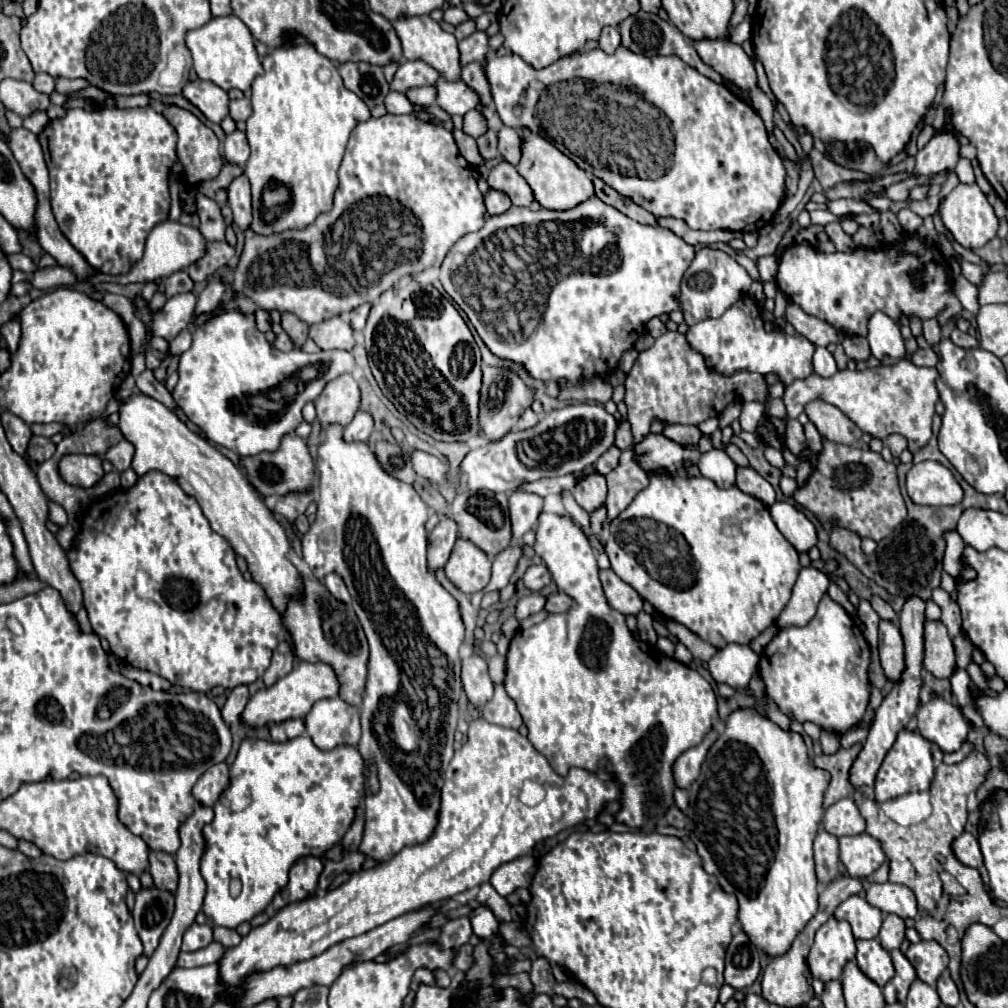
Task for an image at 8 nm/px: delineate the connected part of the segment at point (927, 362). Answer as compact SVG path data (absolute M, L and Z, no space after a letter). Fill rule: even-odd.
M926 348L926 350L918 350L912 358L912 362L916 366L936 366L938 364L938 354L932 350L932 348Z

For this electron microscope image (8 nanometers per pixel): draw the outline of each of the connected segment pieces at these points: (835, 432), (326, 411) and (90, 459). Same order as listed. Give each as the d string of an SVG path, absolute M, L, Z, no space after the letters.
M814 400L806 406L806 414L810 422L816 424L818 432L836 444L852 444L862 438L862 430L836 406L824 402L824 400Z
M342 374L330 380L314 404L322 426L348 426L352 422L352 416L358 412L360 404L360 390L356 380L350 374Z
M66 454L58 462L58 472L64 482L76 484L82 488L94 486L102 476L102 462L98 456L88 454Z

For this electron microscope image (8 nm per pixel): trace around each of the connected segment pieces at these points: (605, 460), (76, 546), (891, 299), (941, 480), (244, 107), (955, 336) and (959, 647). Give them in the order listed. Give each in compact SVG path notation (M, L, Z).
M614 444L614 446L610 446L610 448L596 460L596 470L606 476L606 474L618 464L618 458L620 458L620 450L618 450L616 444Z
M148 472L144 476L138 476L138 480L132 488L118 490L116 494L94 502L88 508L88 512L84 514L80 532L76 534L72 548L66 552L66 556L68 556L70 570L72 570L74 578L80 582L80 588L84 592L84 608L88 612L94 632L98 636L104 636L108 640L112 652L118 658L122 658L126 664L130 664L138 670L148 670L152 674L158 674L158 676L170 680L174 686L190 688L194 692L210 692L214 686L232 690L236 684L252 684L256 678L260 678L266 672L272 652L278 646L278 638L282 634L280 614L272 608L264 590L256 582L246 582L242 578L242 574L236 566L236 554L232 552L230 544L210 528L198 502L192 496L188 496L174 478L170 478L162 472Z
M902 234L898 242L884 242L876 248L834 254L792 244L782 252L776 284L804 312L826 320L848 336L866 336L868 320L876 310L882 310L896 322L900 316L912 314L922 322L936 318L940 326L962 312L960 300L952 294L946 260L934 246L924 244L918 234Z
M938 462L914 464L906 476L906 490L916 504L928 506L958 504L964 496L954 474Z
M240 98L240 100L232 100L230 102L230 116L238 122L238 120L246 120L252 114L252 104L250 98Z
M954 328L954 330L952 330L950 340L952 340L956 346L960 346L960 348L978 348L978 346L980 346L980 344L978 344L978 340L976 340L974 336L964 334L964 332L960 332L958 328Z
M960 632L954 640L954 650L956 650L956 666L958 668L966 668L966 664L970 662L970 654L972 654L972 642L968 640L968 636L964 636L964 632Z

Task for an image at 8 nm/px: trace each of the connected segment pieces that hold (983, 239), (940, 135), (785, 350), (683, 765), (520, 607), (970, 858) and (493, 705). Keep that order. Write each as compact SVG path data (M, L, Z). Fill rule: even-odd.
M958 184L942 204L942 220L946 228L952 232L954 240L964 248L980 248L990 242L998 232L998 218L994 208L986 200L986 194L978 188L978 184Z
M946 112L946 124L944 130L936 130L930 142L918 150L916 154L916 168L914 174L928 176L938 174L942 170L952 172L956 168L956 162L960 158L960 144L958 144L958 132L954 130L948 112Z
M746 296L732 304L720 318L708 318L688 328L686 340L692 350L700 352L706 366L712 372L732 376L736 372L748 370L758 374L778 374L780 380L788 386L798 378L806 378L814 372L812 354L814 344L804 336L788 336L782 330L766 332L762 322L758 322L758 310L754 298Z
M710 732L704 742L696 748L690 748L688 752L684 752L676 764L674 764L674 780L678 788L688 788L692 784L692 780L696 780L696 776L700 774L700 766L704 762L704 756L708 752L708 748L712 746L712 740L716 740L716 734Z
M542 594L524 596L516 604L516 618L522 620L522 618L526 618L530 614L536 614L536 612L540 612L544 608L544 604L546 604L546 596L542 596Z
M964 832L962 836L958 836L954 842L952 842L952 850L956 854L956 858L966 864L966 866L972 866L972 868L980 868L984 862L982 862L982 852L980 852L980 844L978 840Z
M504 684L494 686L494 696L482 708L482 716L490 724L500 724L506 728L520 728L522 726L522 716L518 714L514 700L504 692Z

